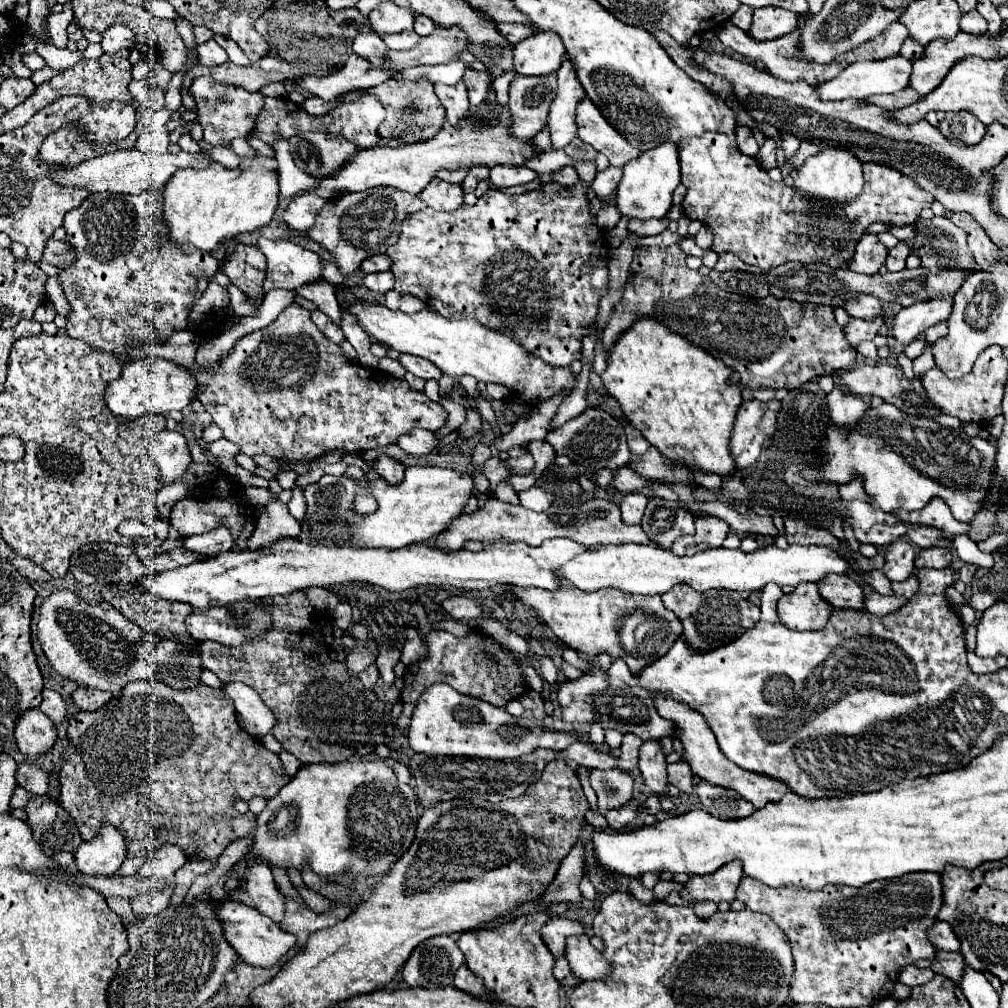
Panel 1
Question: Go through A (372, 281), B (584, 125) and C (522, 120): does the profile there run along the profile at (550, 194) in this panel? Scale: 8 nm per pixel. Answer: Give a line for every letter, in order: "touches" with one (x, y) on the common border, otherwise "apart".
A: touches (394, 278)
B: apart
C: apart

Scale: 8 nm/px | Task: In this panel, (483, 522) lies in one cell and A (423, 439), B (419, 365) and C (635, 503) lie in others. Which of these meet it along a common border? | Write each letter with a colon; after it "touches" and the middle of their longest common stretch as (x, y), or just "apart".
A: apart
B: apart
C: touches (623, 521)

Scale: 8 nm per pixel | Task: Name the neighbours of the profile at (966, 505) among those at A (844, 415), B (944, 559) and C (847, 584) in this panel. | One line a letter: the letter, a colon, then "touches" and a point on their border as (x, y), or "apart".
A: touches (854, 424)
B: apart
C: apart

